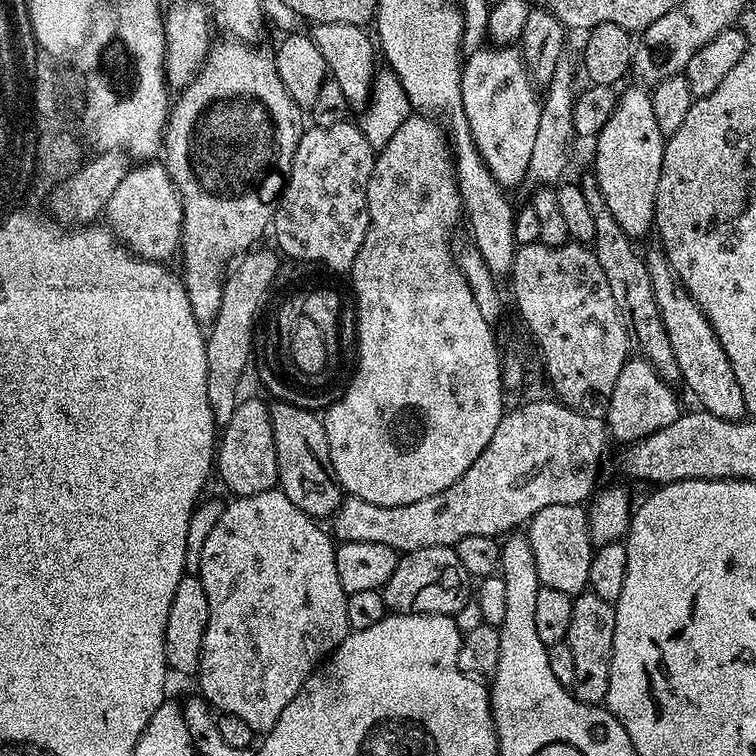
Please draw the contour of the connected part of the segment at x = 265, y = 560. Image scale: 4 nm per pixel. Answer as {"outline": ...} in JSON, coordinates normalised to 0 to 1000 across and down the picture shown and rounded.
{"outline":[[[361,648],[335,656],[315,656],[306,664],[298,665],[294,685],[288,685],[283,701],[278,701],[278,706],[272,712],[272,722],[267,722],[267,733],[265,734],[262,761],[275,798],[275,821],[272,823],[267,865],[265,866],[262,890],[265,910],[262,910],[262,915],[287,943],[310,944],[310,950],[323,951],[333,963],[335,970],[348,971],[360,964],[362,955],[368,955],[373,939],[378,939],[384,923],[389,923],[389,918],[394,918],[394,913],[399,913],[405,897],[418,888],[421,876],[427,874],[460,841],[463,835],[458,817],[460,784],[455,782],[452,770],[447,770],[444,720],[440,710],[433,702],[429,705],[418,694],[422,692],[414,684],[407,683],[399,675],[394,675],[394,669],[389,669],[389,664],[384,664],[384,659],[378,659],[376,651]]]}

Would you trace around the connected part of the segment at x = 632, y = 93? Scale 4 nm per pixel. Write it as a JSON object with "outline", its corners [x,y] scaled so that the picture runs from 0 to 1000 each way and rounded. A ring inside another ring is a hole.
{"outline":[[[841,114],[847,116],[831,116],[827,122],[819,123],[815,144],[812,151],[807,151],[807,156],[802,161],[802,167],[796,167],[796,172],[786,183],[786,190],[788,190],[788,224],[786,224],[786,231],[788,234],[788,243],[796,251],[796,262],[802,262],[802,272],[807,278],[807,283],[812,288],[812,294],[817,294],[817,299],[829,310],[837,315],[845,315],[852,312],[856,307],[864,306],[868,294],[868,258],[870,257],[870,235],[876,230],[876,209],[878,208],[878,193],[881,183],[876,177],[876,172],[870,172],[870,160],[865,156],[865,140],[862,139],[862,128],[858,118],[852,114]]]}

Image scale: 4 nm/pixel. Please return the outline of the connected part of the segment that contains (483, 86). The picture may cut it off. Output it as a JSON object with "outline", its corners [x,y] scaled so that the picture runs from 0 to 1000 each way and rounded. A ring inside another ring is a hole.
{"outline":[[[636,61],[618,70],[608,97],[611,140],[627,193],[652,237],[668,251],[693,243],[712,173],[716,128],[683,61]]]}

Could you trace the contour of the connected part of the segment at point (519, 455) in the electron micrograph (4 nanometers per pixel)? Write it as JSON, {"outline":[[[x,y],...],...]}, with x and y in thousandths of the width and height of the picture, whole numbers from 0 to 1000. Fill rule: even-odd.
{"outline":[[[729,528],[704,529],[679,545],[677,541],[668,544],[659,558],[659,569],[653,569],[653,579],[648,579],[643,595],[627,606],[627,616],[622,616],[601,643],[569,659],[558,659],[558,664],[542,664],[537,669],[495,669],[495,664],[456,660],[437,688],[443,713],[450,717],[505,717],[529,733],[554,725],[591,725],[622,706],[660,710],[676,705],[702,688],[712,675],[722,675],[722,669],[771,668],[791,646],[788,628],[794,624],[794,607],[807,589],[804,563],[795,552],[792,556],[788,550],[776,550],[767,545],[772,542]]]}

